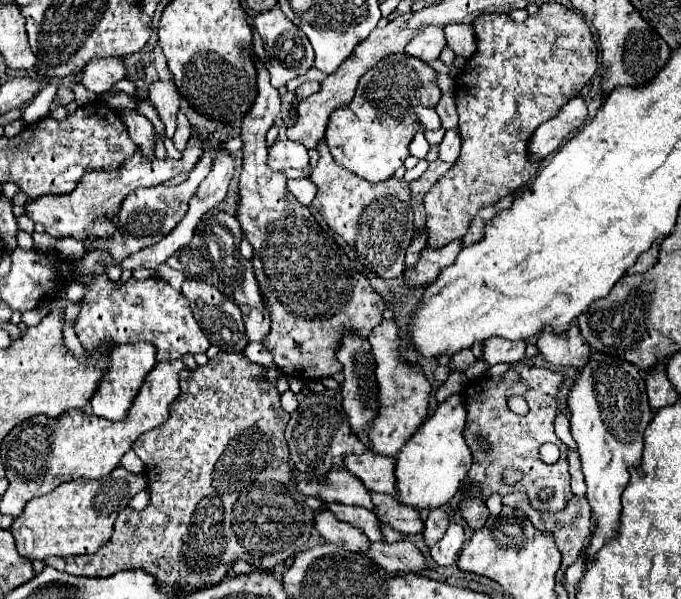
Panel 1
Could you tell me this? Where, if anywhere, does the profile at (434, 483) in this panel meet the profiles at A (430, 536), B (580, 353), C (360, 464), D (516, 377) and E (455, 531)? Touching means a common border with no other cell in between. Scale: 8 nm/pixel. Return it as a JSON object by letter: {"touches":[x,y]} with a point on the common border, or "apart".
{"A":{"touches":[436,506]},"B":"apart","C":{"touches":[395,477]},"D":{"touches":[464,435]},"E":"apart"}

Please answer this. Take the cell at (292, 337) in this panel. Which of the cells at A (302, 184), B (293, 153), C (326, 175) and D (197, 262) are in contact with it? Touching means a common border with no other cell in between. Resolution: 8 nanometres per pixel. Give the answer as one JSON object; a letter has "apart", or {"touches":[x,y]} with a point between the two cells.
{"A":{"touches":[294,195]},"B":{"touches":[269,164]},"C":{"touches":[354,252]},"D":{"touches":[257,283]}}

